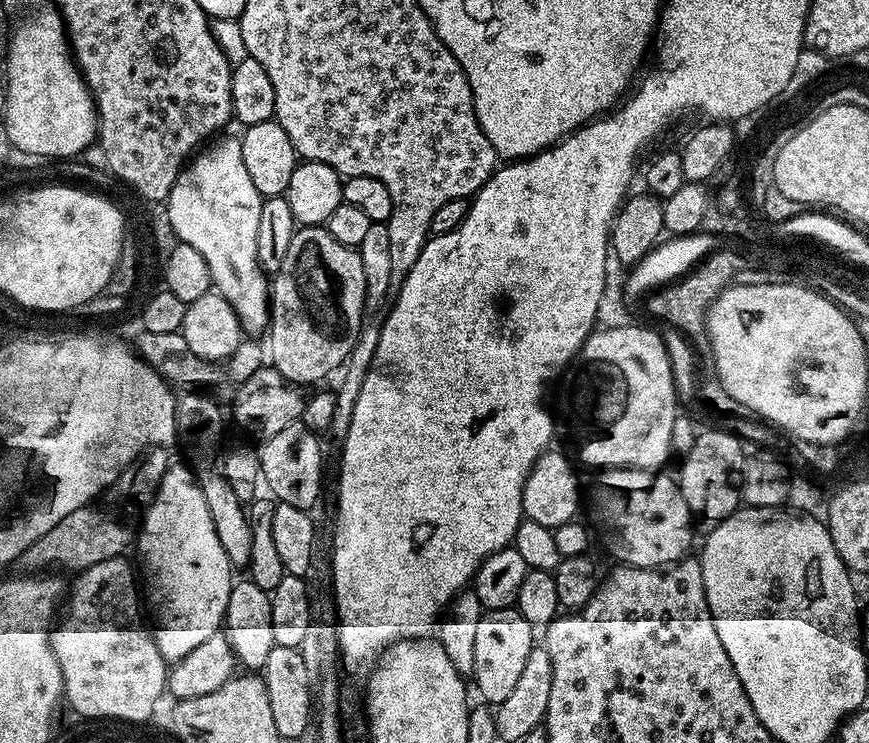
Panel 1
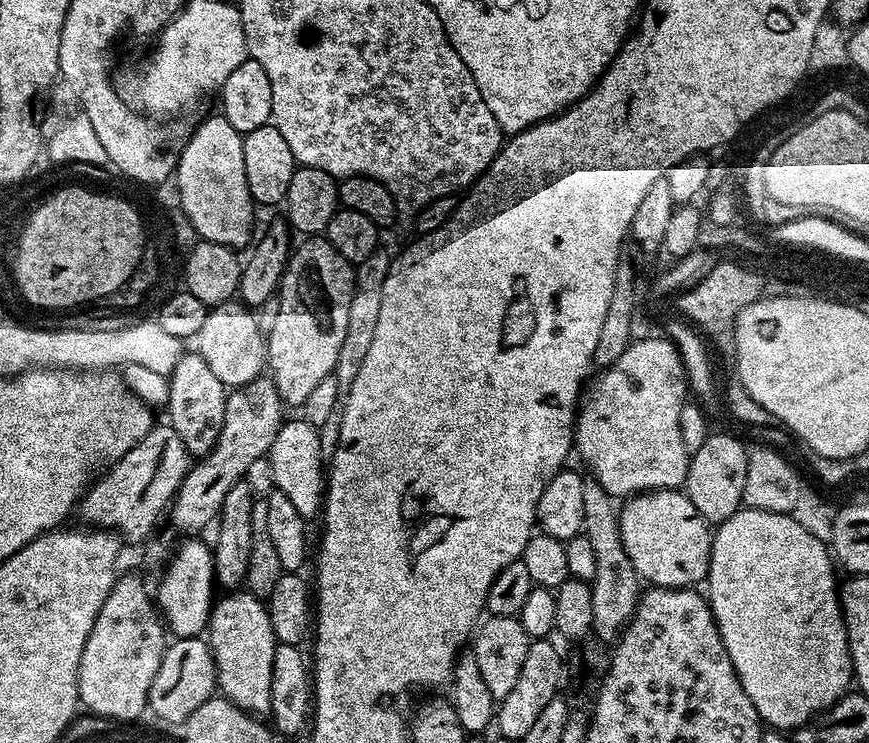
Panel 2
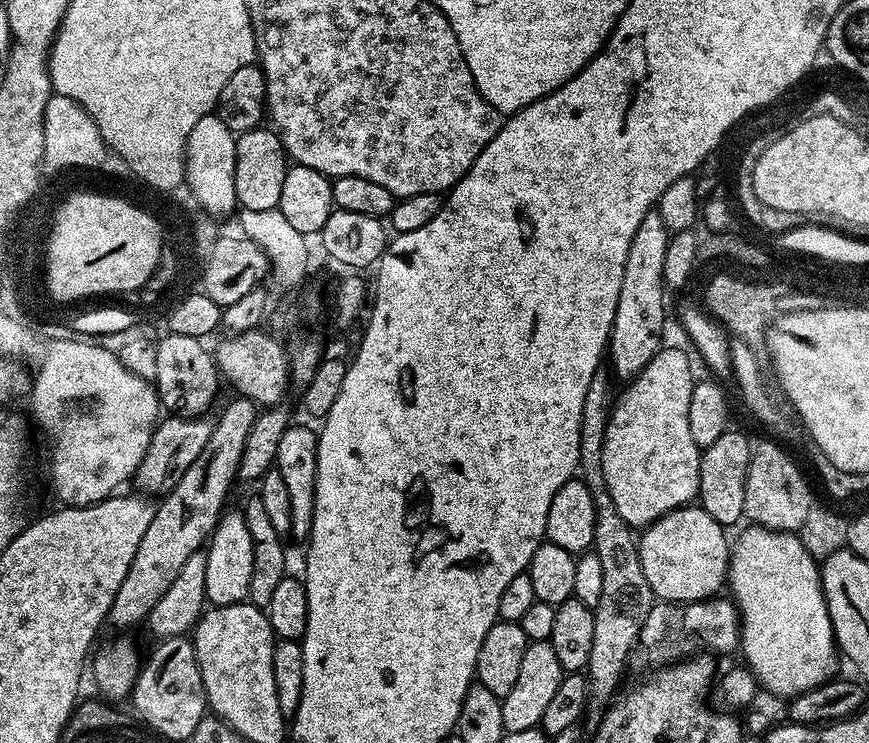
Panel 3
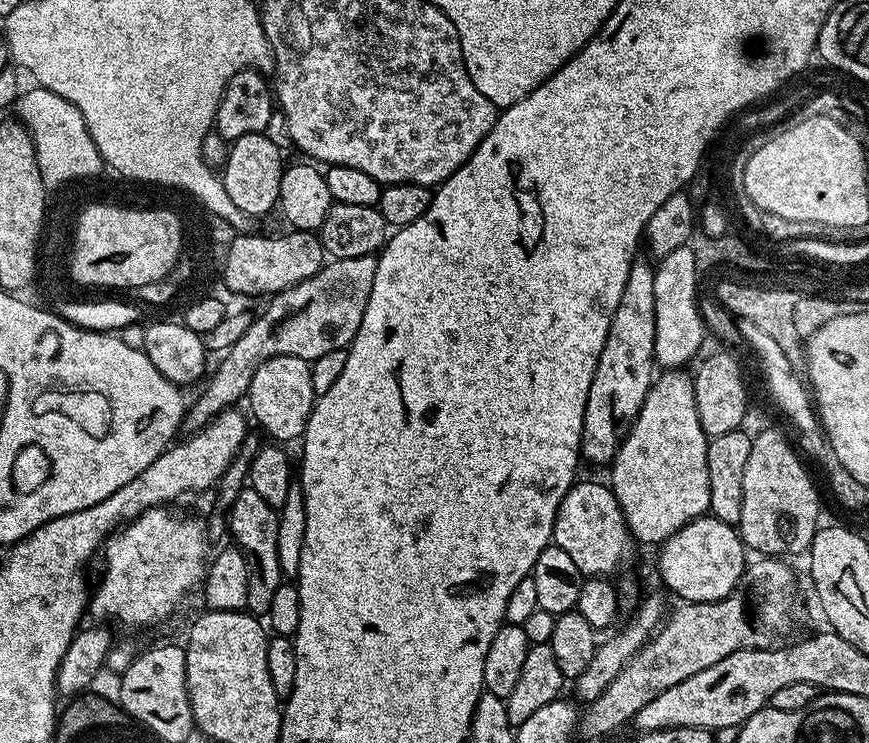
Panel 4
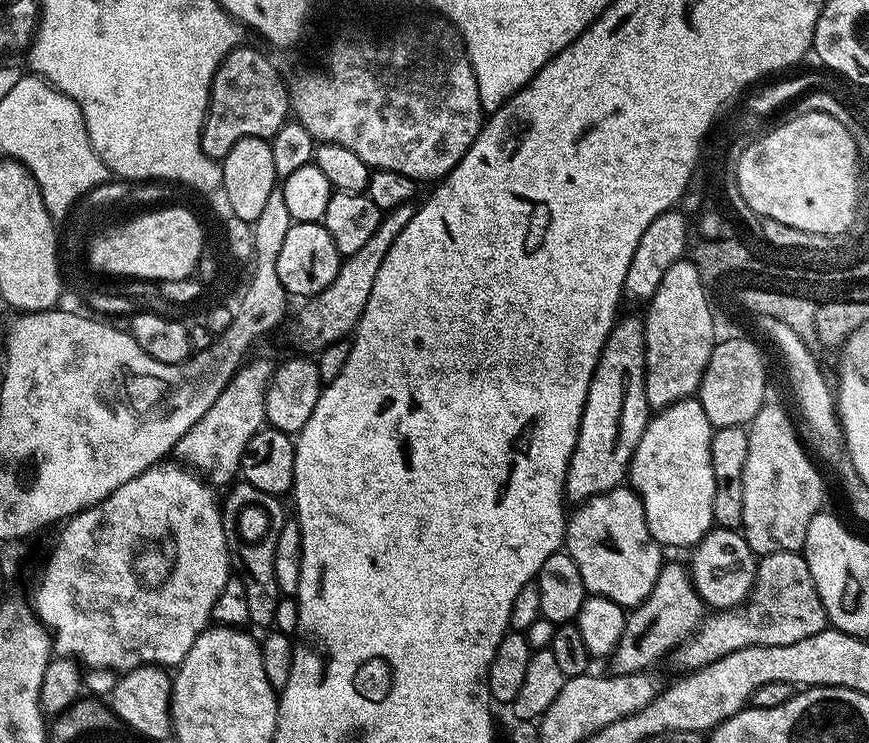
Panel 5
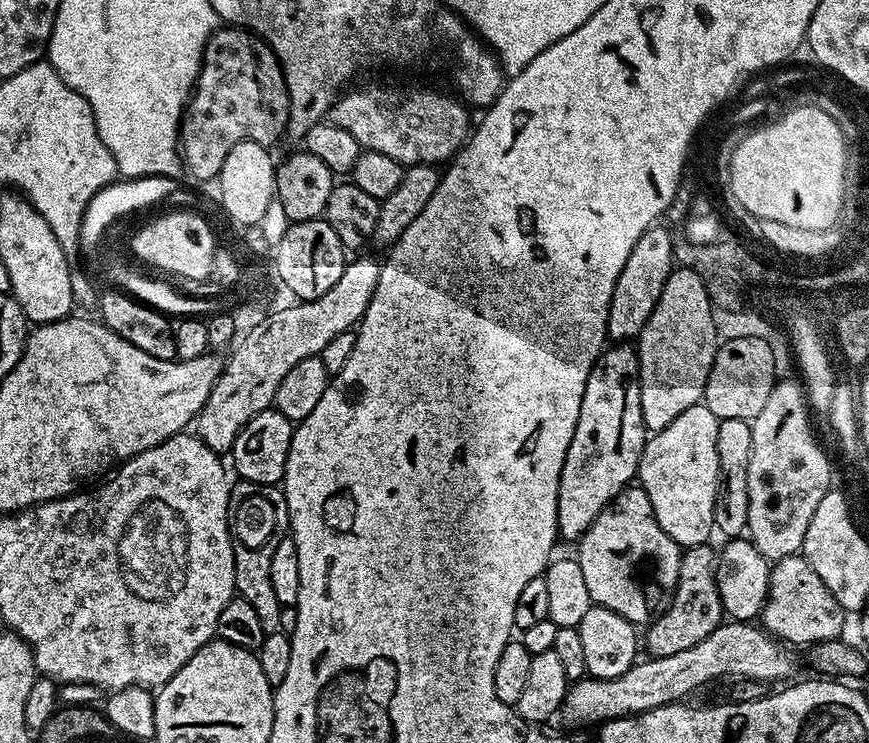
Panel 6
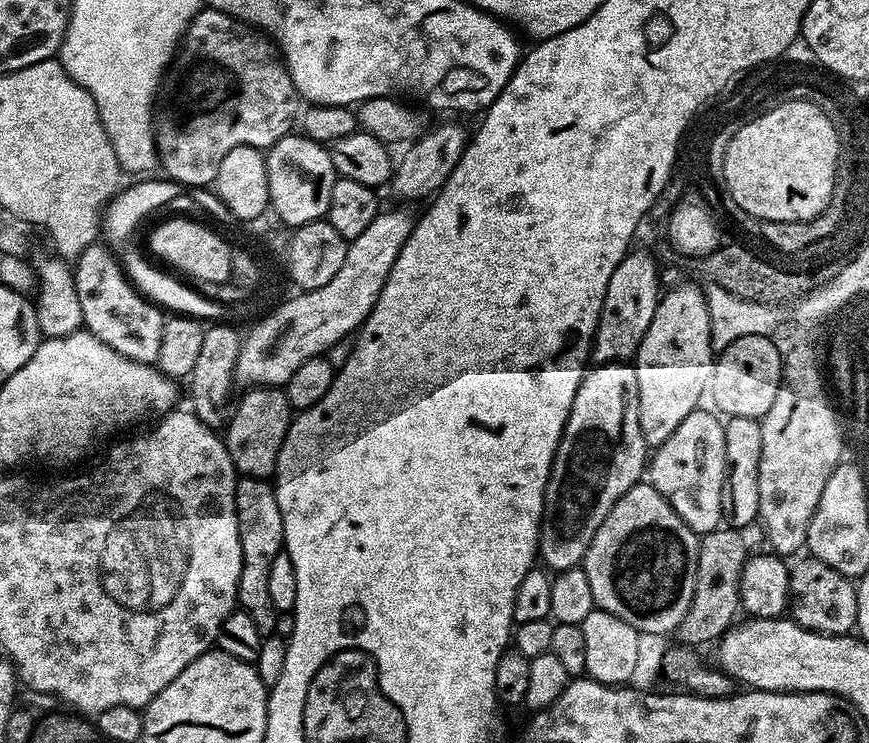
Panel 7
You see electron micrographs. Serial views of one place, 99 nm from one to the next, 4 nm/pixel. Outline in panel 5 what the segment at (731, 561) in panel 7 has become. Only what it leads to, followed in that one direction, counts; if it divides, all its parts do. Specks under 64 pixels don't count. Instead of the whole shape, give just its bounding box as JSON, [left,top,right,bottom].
[610,561,706,675]

